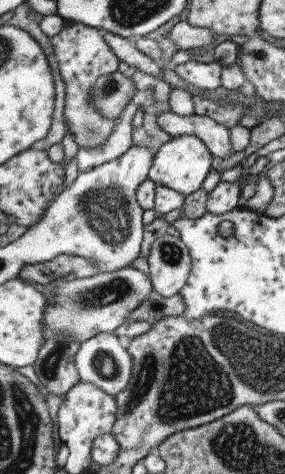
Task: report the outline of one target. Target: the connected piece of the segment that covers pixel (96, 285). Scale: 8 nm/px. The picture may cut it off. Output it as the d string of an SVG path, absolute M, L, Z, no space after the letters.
M130 266L95 277L76 278L73 281L65 279L58 278L44 285L42 291L48 300L48 305L44 307L45 341L54 335L72 334L82 343L96 334L112 333L153 293L151 277Z

